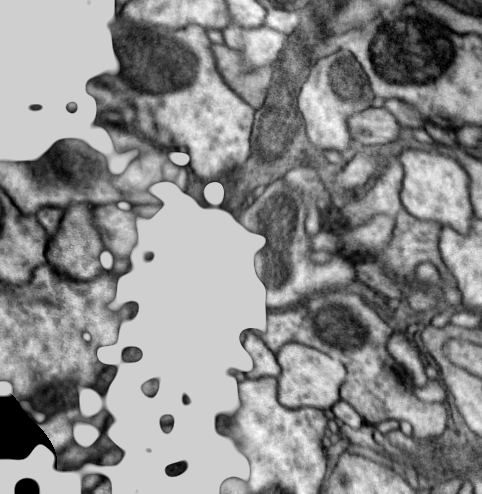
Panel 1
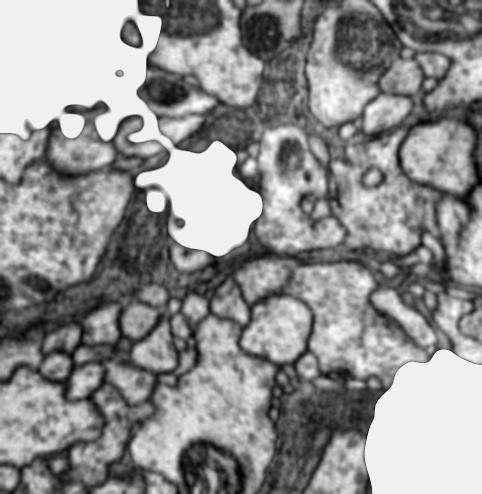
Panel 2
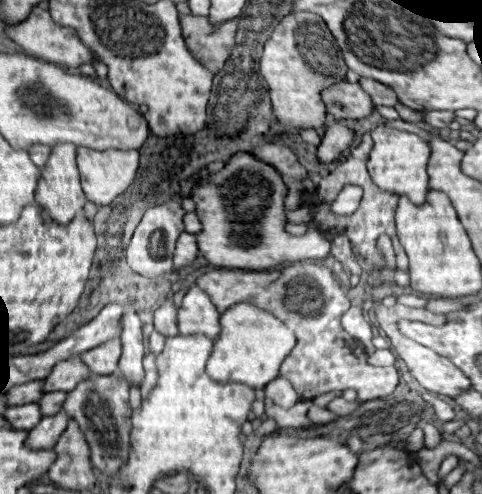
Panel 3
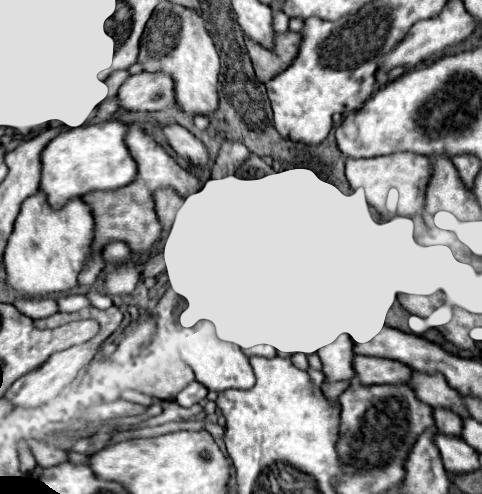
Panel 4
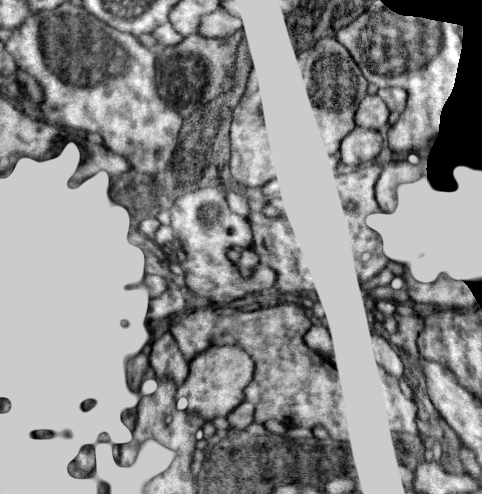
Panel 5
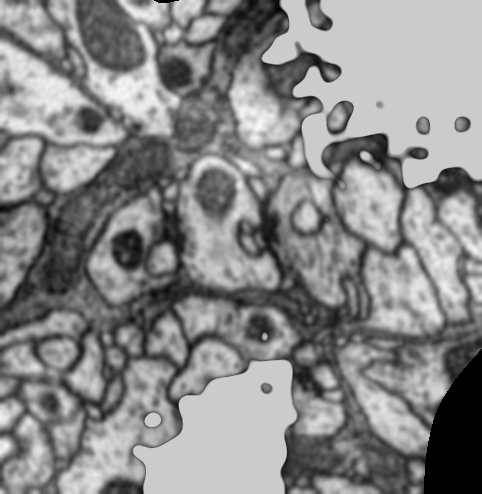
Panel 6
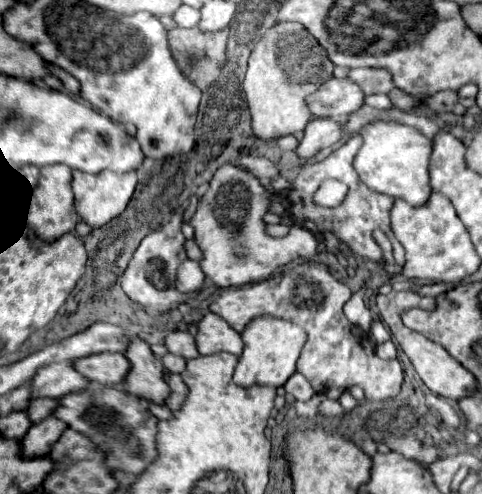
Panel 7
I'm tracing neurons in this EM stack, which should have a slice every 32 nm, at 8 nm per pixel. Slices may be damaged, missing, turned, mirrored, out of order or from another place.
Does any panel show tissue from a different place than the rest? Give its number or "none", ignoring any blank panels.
none

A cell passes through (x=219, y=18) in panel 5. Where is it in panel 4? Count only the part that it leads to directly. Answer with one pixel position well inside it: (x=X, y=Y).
(x=252, y=16)

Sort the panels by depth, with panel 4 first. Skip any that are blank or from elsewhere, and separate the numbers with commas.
4, 1, 3, 7, 6, 2, 5

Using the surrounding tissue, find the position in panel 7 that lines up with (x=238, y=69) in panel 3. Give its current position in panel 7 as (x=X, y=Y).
(x=224, y=86)

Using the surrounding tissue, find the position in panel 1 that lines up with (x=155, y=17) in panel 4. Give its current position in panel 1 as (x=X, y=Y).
(x=351, y=62)

